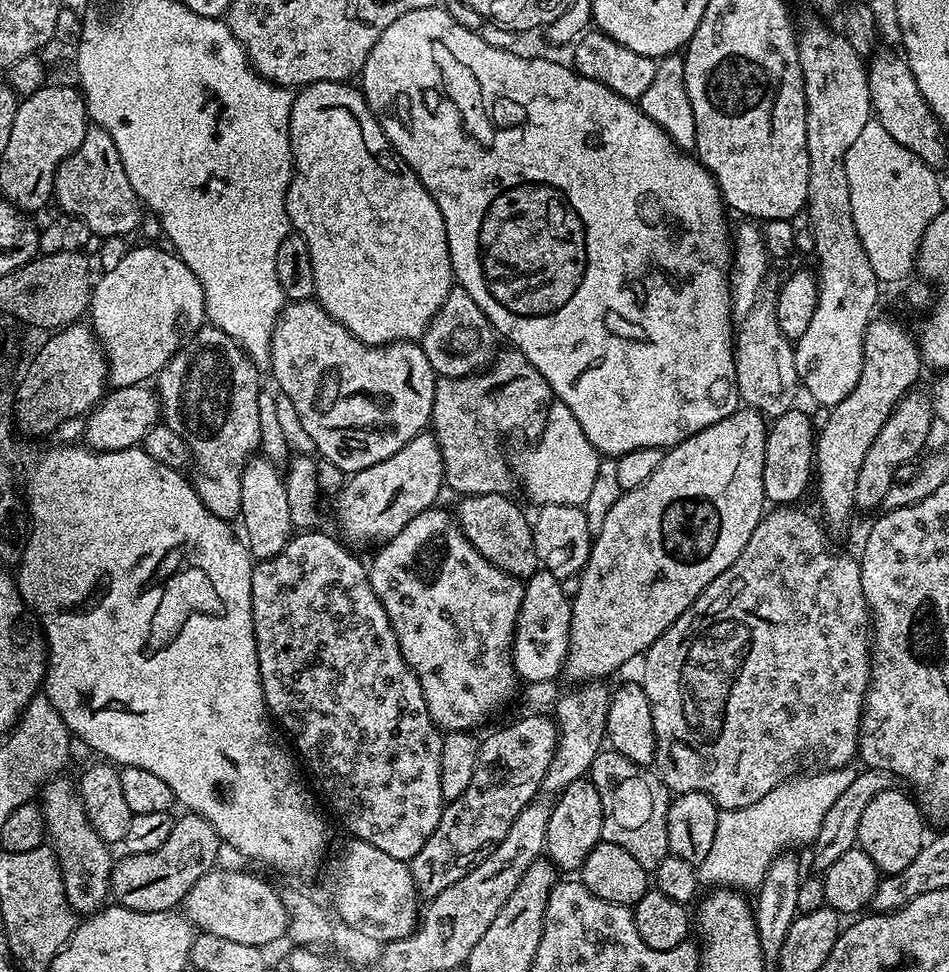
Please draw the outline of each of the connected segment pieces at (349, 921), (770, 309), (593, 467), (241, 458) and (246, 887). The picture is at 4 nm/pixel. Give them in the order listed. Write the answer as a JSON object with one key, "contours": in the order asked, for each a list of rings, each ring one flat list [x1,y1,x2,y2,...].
{"contours":[[[348,838,337,850,332,873,328,876,328,888,332,891,338,920,340,915,339,923,367,937,381,942,406,939,418,927,418,893,411,867,398,858,390,858,390,854,382,854,382,850,370,846,370,842]],[[775,278,765,280,758,290,758,298,750,310,750,314,744,316,734,334,734,347,736,350,736,385,740,391,741,401,747,407,756,409,765,418,775,418,786,414,797,403,796,388,801,387,800,376,794,366,794,354,796,349,793,341,782,334,782,326,778,326,776,317,776,296,780,292,781,281]],[[559,402,548,409,548,421,544,424,542,434,535,437,533,448,511,457,510,464,514,469,515,479,524,487,524,492,536,506,545,504,569,504,583,506,590,490,593,489,594,478,597,477,601,453,582,434,582,426,578,426,578,418,570,414,570,406]],[[201,326,195,329,192,341,185,343,183,346,176,349,176,353,170,357,166,362,164,369,155,377,154,388,158,393,160,402,160,415,163,423,170,426,170,430,174,430,174,434,178,434,182,438,182,442,186,442,188,451,190,453,191,463,196,463,196,469,190,472,190,479,192,487,196,489,198,498,202,498,202,502,211,512,218,518,227,520,229,522,235,521,240,515,240,507,242,506,241,487,243,468,246,466,249,459,251,459,257,449,260,448,260,434,259,434,259,414,258,414,258,396,262,389,260,383,261,373,258,371,252,359,250,359,242,349,234,342,234,338,230,338,226,334,222,334,222,330,211,326]],[[217,867,208,872,186,894,182,905,193,929,218,934,218,938,230,938,230,942,242,942,242,946,263,949,264,944,284,940,288,934,288,915,282,906,279,891,271,888,260,876,248,872,235,872,232,868]]]}

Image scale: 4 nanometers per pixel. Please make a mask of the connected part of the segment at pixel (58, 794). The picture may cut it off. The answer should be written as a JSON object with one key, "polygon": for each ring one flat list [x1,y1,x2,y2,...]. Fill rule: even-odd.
{"polygon":[[61,774,48,781,38,796,40,809,44,811,47,839,59,857,62,882,69,906,76,914,93,914,109,903,112,891,113,849,90,826,84,803,75,783]]}

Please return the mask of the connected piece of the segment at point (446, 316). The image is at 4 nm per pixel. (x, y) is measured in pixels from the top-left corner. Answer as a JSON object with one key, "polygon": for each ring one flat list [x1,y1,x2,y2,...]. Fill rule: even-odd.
{"polygon":[[453,286,432,321,426,326,422,347,437,377,471,376,488,367,498,348,495,338,497,339,494,329,486,314,482,314,478,302,474,302,474,298,470,298,464,288]]}

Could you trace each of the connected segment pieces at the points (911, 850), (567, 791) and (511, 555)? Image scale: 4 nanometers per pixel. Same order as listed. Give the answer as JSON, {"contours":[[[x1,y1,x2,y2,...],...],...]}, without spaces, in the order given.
{"contours":[[[899,790,883,792,870,802,870,806,866,806,866,810,862,810,856,843,866,854,870,854,870,860,881,873,906,870,906,866,918,858,926,843,923,818,921,805,915,804,906,793]],[[591,779,570,782,570,786,560,791,552,804,544,843,547,859,551,860,557,869,564,871,565,868,568,871,565,873,575,873,586,862,590,850,594,850,594,846,601,843,600,831,603,825,602,798,598,798,598,790]],[[478,494,477,496,461,495,456,504,454,519,462,534,494,566,503,572,509,572,517,578,533,576,541,567,538,554,535,553,533,521,512,501,511,495]]]}

